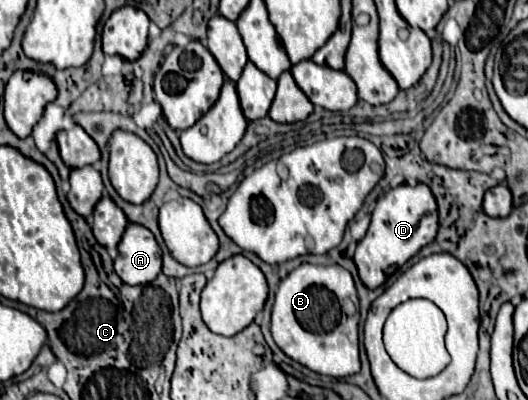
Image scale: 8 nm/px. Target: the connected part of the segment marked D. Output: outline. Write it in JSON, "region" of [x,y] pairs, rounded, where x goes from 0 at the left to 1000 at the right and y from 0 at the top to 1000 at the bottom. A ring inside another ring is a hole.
{"region":[[[790,458],[786,468],[756,463],[756,468],[741,473],[725,498],[714,503],[714,518],[703,533],[703,563],[695,573],[695,588],[676,608],[676,623],[672,623],[672,638],[669,638],[672,643],[672,663],[680,673],[680,693],[691,708],[691,718],[699,718],[699,723],[722,718],[733,703],[733,693],[741,693],[797,618],[813,613],[824,598],[828,568],[831,568],[831,553],[828,553],[828,503],[824,503],[816,473],[805,458]]]}

